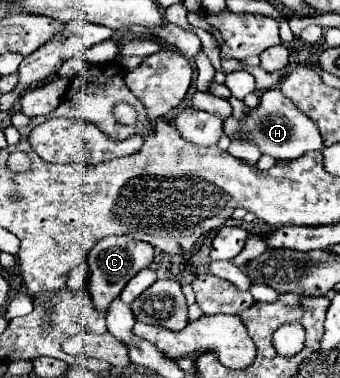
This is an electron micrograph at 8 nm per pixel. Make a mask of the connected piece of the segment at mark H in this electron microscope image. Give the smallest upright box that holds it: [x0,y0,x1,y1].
[225,87,323,161]

